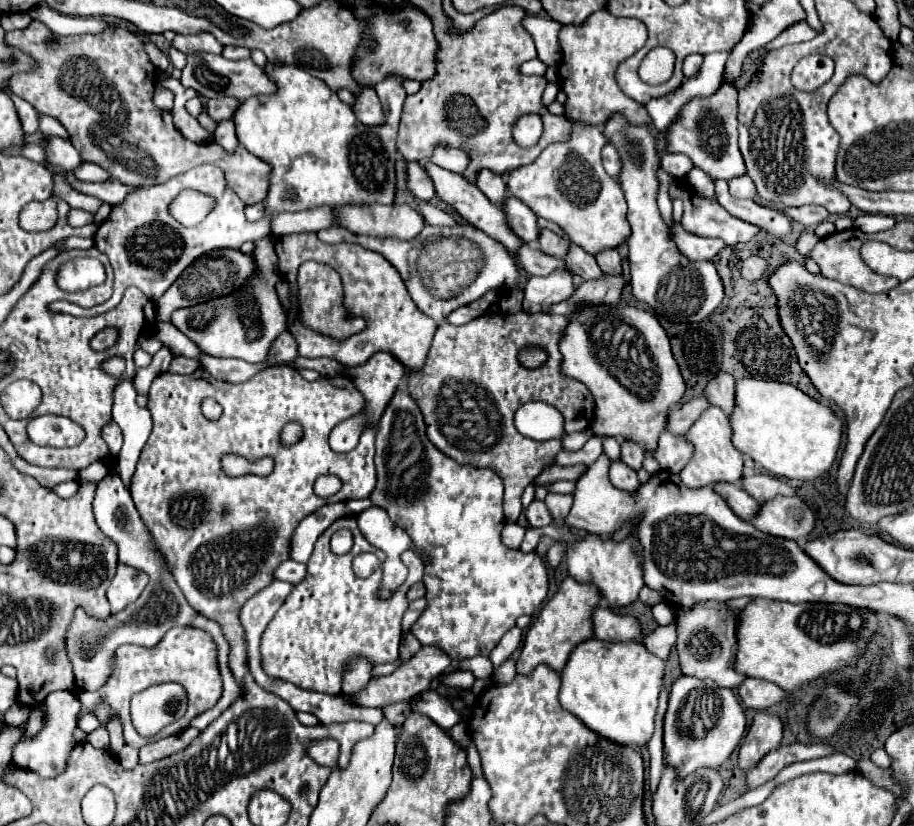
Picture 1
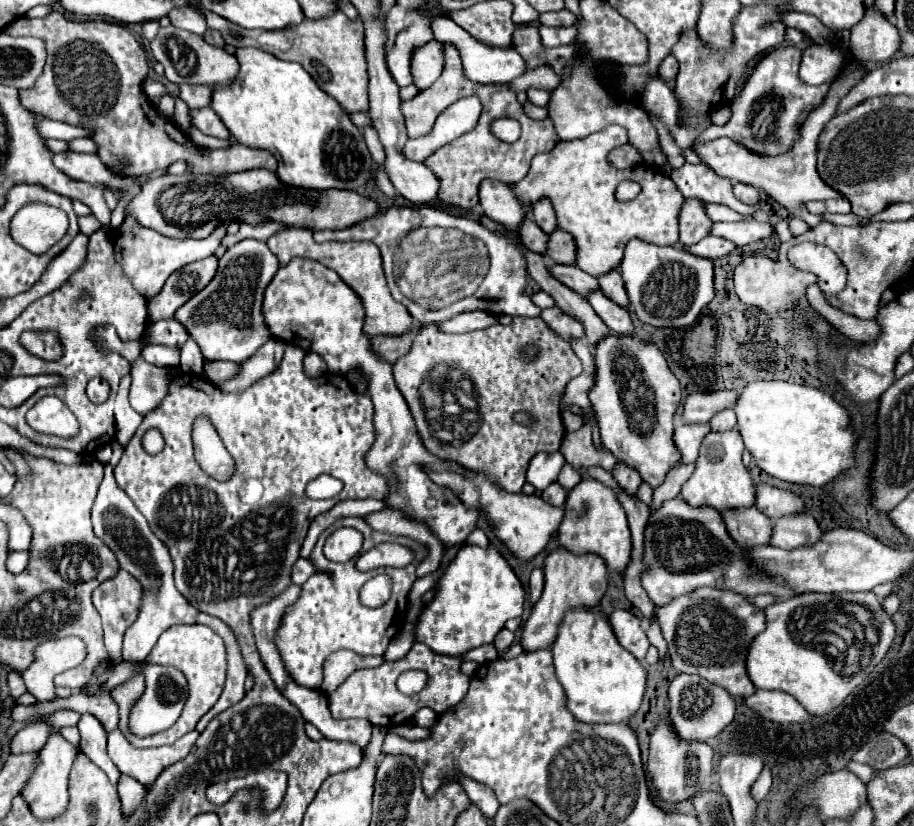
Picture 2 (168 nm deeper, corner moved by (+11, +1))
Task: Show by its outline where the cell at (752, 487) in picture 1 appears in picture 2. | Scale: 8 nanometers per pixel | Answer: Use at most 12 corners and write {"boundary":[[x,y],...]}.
{"boundary":[[760,484],[756,508],[768,518],[804,512],[804,502],[792,492]]}

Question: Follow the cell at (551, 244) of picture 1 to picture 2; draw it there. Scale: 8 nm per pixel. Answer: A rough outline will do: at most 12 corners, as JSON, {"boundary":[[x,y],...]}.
{"boundary":[[558,228],[546,256],[556,264],[576,264],[576,242]]}

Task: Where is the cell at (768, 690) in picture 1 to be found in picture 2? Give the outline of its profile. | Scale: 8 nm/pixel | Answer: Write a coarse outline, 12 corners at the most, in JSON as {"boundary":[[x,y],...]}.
{"boundary":[[756,690],[746,704],[776,724],[812,720],[786,692]]}

